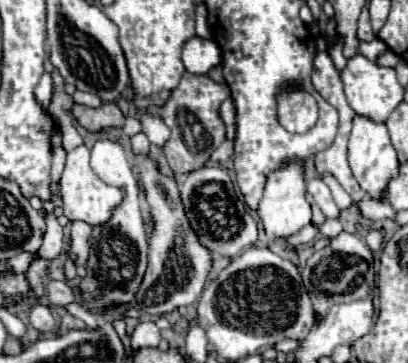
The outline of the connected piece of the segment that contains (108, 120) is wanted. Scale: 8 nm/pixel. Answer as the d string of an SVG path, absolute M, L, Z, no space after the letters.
M106 102L98 110L74 104L72 106L72 116L88 132L100 132L100 130L122 128L124 126L124 116L122 116L120 108L116 104L106 104Z

